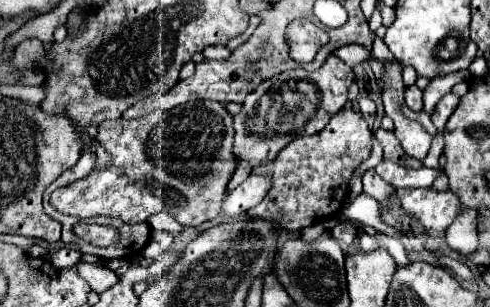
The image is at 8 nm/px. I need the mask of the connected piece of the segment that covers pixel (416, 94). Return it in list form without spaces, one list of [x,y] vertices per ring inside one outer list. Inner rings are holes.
[[[416,85],[407,87],[405,101],[407,101],[407,107],[409,107],[409,109],[421,111],[421,109],[423,109],[423,92]]]

